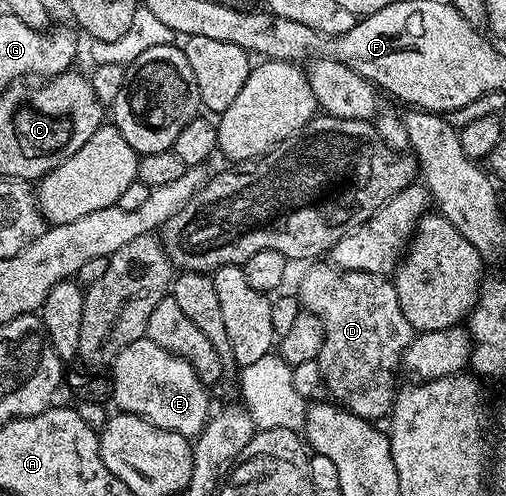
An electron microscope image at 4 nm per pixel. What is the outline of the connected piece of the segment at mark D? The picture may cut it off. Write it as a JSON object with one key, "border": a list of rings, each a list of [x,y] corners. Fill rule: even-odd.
{"border":[[[313,263],[308,266],[309,270],[301,277],[301,282],[295,290],[296,296],[299,298],[304,312],[314,313],[315,316],[323,323],[323,347],[319,347],[319,355],[317,356],[317,366],[321,372],[321,380],[326,390],[330,389],[332,400],[340,405],[342,409],[348,409],[350,413],[359,415],[364,421],[380,422],[382,419],[388,418],[393,411],[393,402],[395,400],[395,388],[393,389],[393,368],[398,368],[401,365],[401,356],[405,353],[405,348],[409,342],[413,340],[415,331],[411,327],[411,323],[407,323],[407,318],[404,317],[403,311],[399,307],[399,299],[395,295],[395,287],[392,280],[386,279],[384,276],[375,273],[364,273],[363,271],[345,271],[334,267],[332,264],[324,263],[325,265],[317,265],[321,263]]]}

